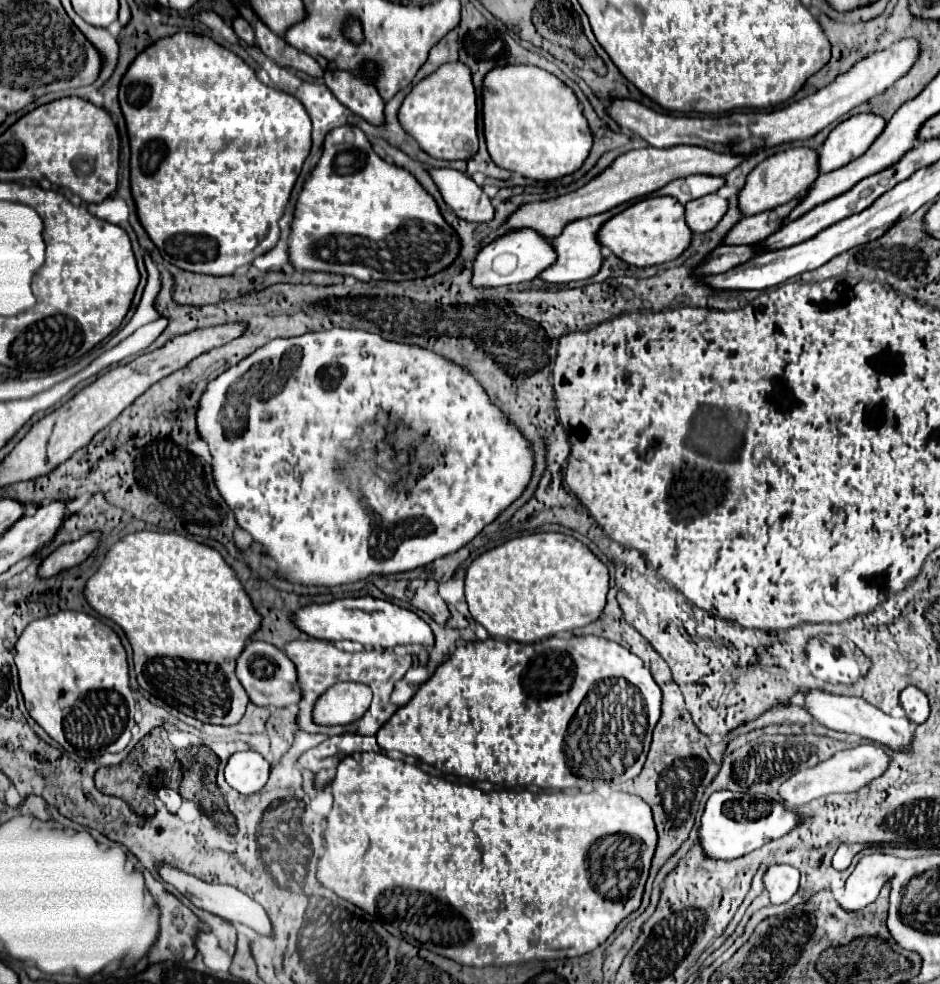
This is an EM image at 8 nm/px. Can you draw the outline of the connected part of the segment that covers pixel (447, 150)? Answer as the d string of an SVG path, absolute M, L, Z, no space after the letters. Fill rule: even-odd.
M450 62L440 66L434 74L420 80L404 98L398 110L400 126L420 144L420 148L432 158L442 160L466 160L478 150L476 134L476 94L468 66L462 62Z

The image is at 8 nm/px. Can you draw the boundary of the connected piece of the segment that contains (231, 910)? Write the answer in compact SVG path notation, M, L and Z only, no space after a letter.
M168 862L156 864L156 870L158 870L158 874L160 874L160 878L162 878L164 882L172 884L172 886L174 886L182 896L186 896L194 906L204 908L204 910L208 910L208 912L212 912L212 914L224 918L226 922L232 922L232 924L234 924L234 922L240 922L240 924L246 924L248 928L252 928L252 930L258 932L258 934L264 934L264 936L270 936L270 934L272 934L272 924L270 924L270 918L266 916L264 908L262 908L258 902L254 902L248 894L240 892L238 888L204 882L204 880L200 880L200 878L196 878L196 876L192 876L192 874L180 870L180 868L176 868L176 866L172 866L172 864L168 864Z

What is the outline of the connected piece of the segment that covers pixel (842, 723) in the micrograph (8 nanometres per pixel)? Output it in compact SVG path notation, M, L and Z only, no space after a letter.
M808 690L808 692L802 692L802 708L806 708L812 714L812 718L826 728L856 734L856 736L880 742L884 746L890 746L894 750L908 750L912 740L912 734L910 734L912 724L908 718L892 718L856 696L838 696L826 690Z

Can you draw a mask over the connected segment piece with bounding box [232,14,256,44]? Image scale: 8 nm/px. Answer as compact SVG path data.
M236 16L234 18L234 22L232 22L232 28L234 28L234 32L238 34L238 38L242 38L244 42L248 42L248 44L256 44L254 42L254 30L252 30L252 26L248 24L248 20L244 18L244 16Z

